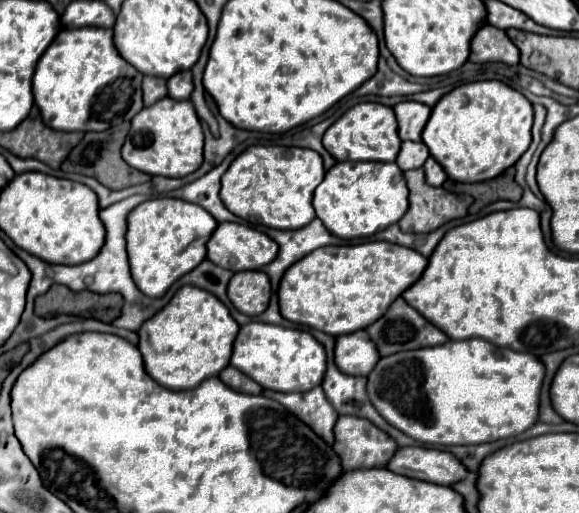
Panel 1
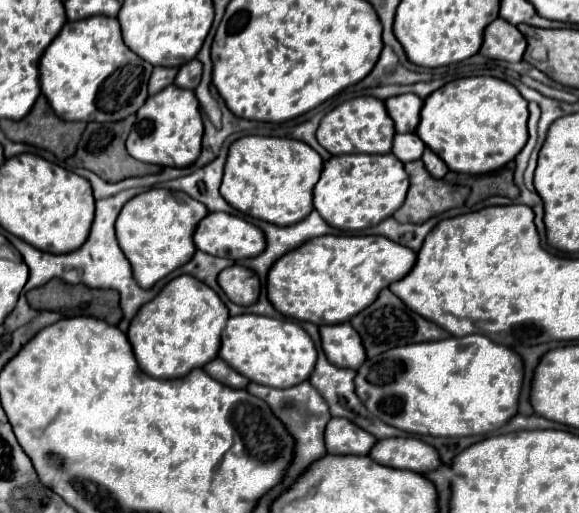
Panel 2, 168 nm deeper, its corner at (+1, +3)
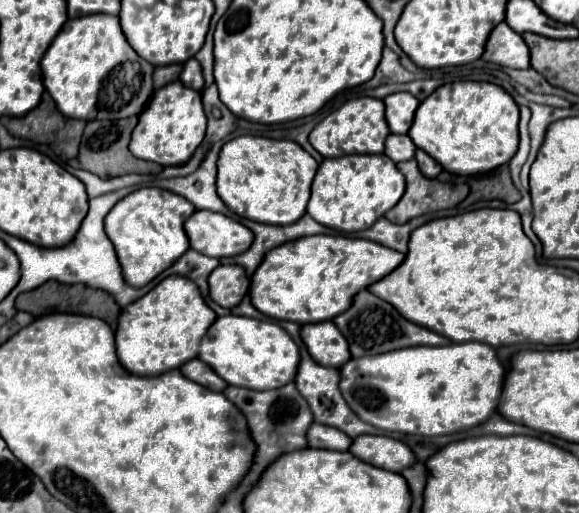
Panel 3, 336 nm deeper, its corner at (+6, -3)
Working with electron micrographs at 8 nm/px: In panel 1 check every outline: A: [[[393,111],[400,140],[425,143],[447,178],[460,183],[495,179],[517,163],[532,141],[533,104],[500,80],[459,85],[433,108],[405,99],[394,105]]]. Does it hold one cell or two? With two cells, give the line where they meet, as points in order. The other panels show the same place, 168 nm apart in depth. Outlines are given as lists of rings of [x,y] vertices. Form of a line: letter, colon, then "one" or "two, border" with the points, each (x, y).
A: two, border (432, 108), (421, 130), (421, 141)

